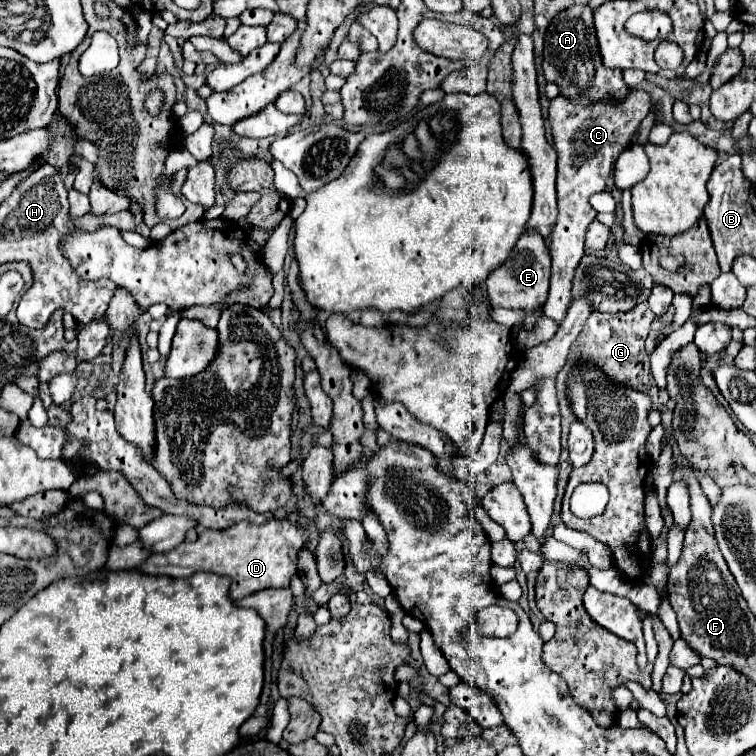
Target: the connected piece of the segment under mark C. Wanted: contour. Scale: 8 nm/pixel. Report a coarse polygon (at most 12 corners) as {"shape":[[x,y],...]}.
{"shape":[[643,89],[613,103],[557,95],[548,120],[557,151],[559,215],[549,235],[561,323],[573,271],[595,219],[589,197],[651,109]]}

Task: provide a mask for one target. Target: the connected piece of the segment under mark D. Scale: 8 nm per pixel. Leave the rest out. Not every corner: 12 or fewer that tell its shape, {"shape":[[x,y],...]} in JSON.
{"shape":[[273,517],[205,529],[139,571],[231,577],[235,601],[289,587],[309,529]]}

